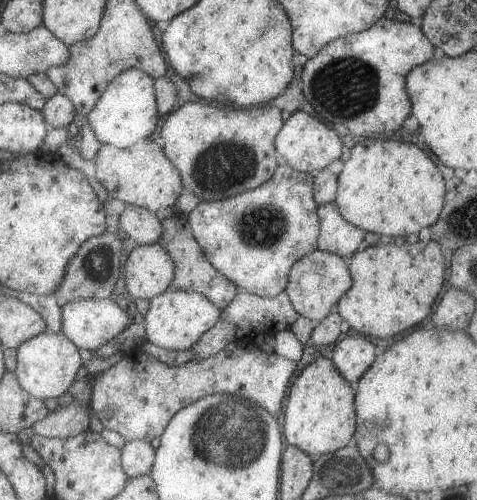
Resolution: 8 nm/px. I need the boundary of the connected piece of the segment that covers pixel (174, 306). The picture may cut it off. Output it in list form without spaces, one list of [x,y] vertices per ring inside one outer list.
[[[172,287],[150,301],[145,320],[148,341],[167,351],[181,352],[193,349],[201,336],[222,320],[222,310],[203,294]]]

